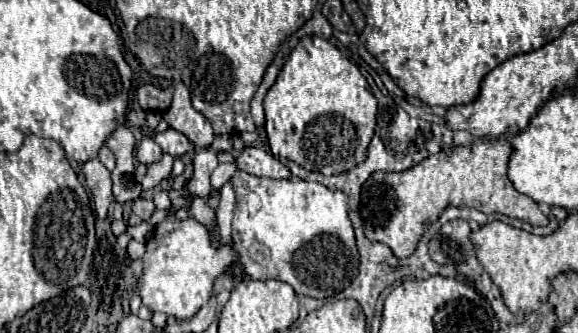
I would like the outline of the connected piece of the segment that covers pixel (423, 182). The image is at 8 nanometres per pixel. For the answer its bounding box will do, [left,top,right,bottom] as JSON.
[365,137,549,257]

